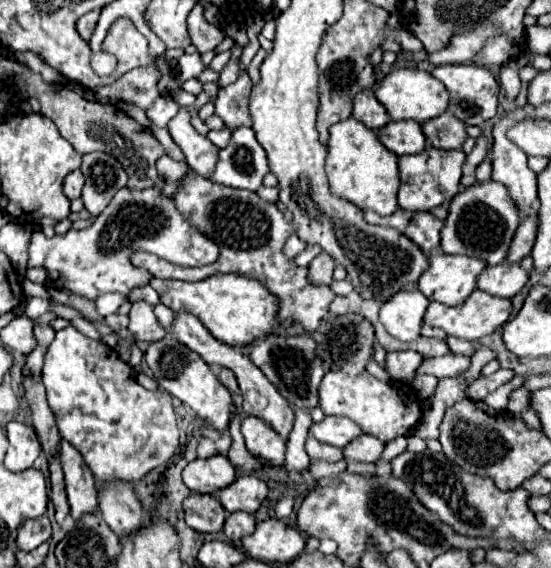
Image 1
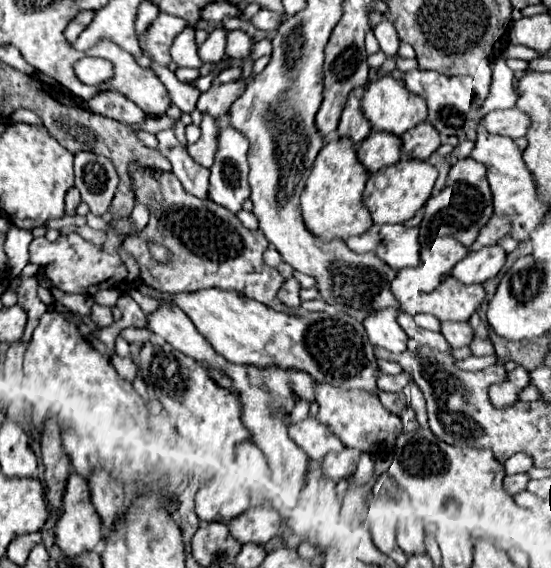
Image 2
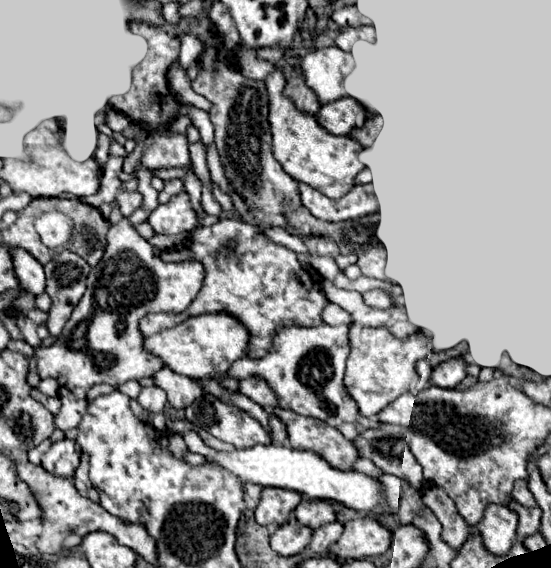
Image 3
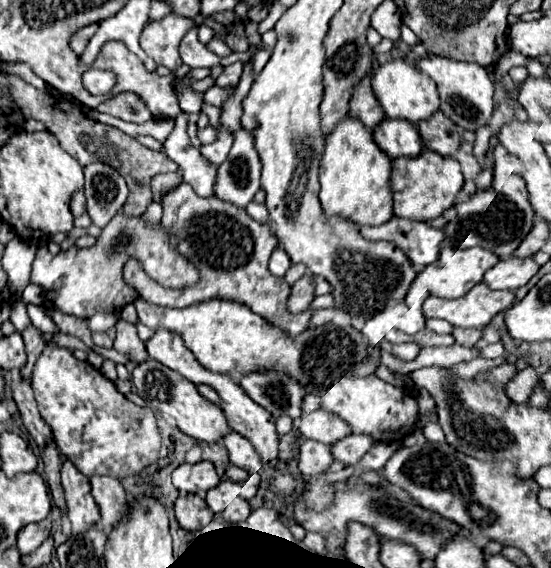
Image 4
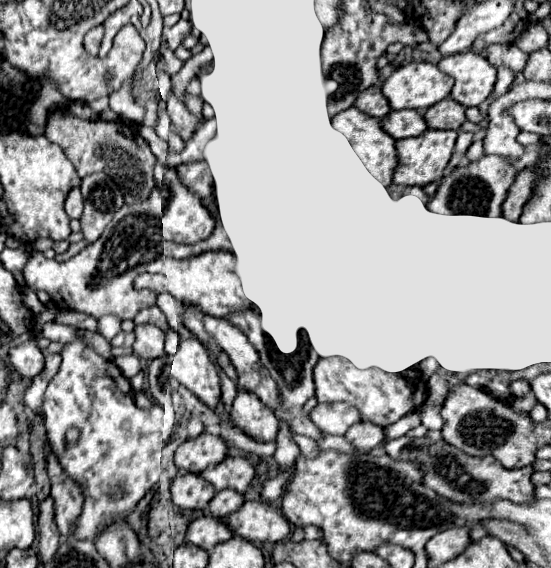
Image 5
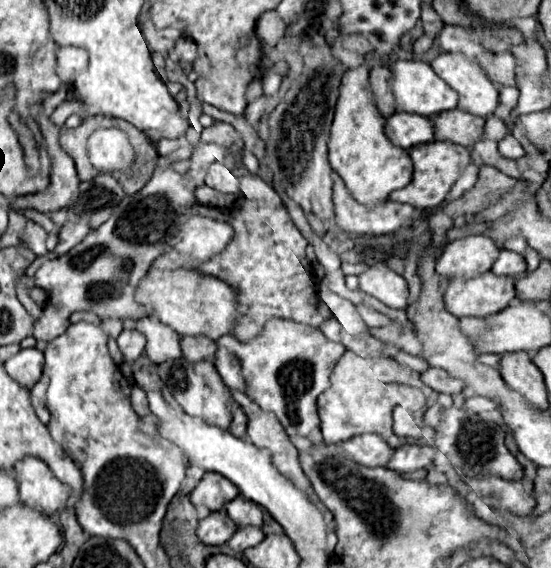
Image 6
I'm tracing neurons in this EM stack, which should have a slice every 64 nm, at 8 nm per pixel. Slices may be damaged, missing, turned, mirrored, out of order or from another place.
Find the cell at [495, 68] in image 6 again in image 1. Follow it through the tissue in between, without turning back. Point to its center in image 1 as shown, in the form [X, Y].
[546, 88]

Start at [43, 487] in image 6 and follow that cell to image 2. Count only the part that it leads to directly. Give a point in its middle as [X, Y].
[16, 458]

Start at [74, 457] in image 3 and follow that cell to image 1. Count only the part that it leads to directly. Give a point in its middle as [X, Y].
[19, 335]

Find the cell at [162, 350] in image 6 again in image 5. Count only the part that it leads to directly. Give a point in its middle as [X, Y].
[150, 341]

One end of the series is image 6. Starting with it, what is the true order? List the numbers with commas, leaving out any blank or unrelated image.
6, 3, 5, 1, 4, 2

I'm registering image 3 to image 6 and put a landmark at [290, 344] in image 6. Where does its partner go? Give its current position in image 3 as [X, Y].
[298, 342]

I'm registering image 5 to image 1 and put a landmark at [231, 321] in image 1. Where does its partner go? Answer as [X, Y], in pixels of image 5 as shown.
[226, 299]

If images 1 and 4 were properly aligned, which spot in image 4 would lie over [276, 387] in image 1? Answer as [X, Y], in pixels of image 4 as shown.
[257, 405]

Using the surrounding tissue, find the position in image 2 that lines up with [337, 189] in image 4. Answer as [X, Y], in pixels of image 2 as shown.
[320, 203]

